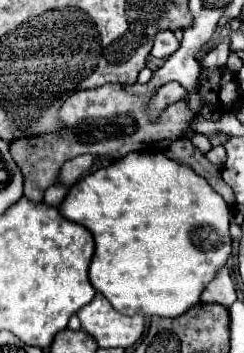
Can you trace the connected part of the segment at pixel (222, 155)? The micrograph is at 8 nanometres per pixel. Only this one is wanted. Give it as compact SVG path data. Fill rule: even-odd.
M219 145L216 147L213 147L207 154L206 157L210 162L217 166L223 166L226 159L227 159L227 154L224 146Z

